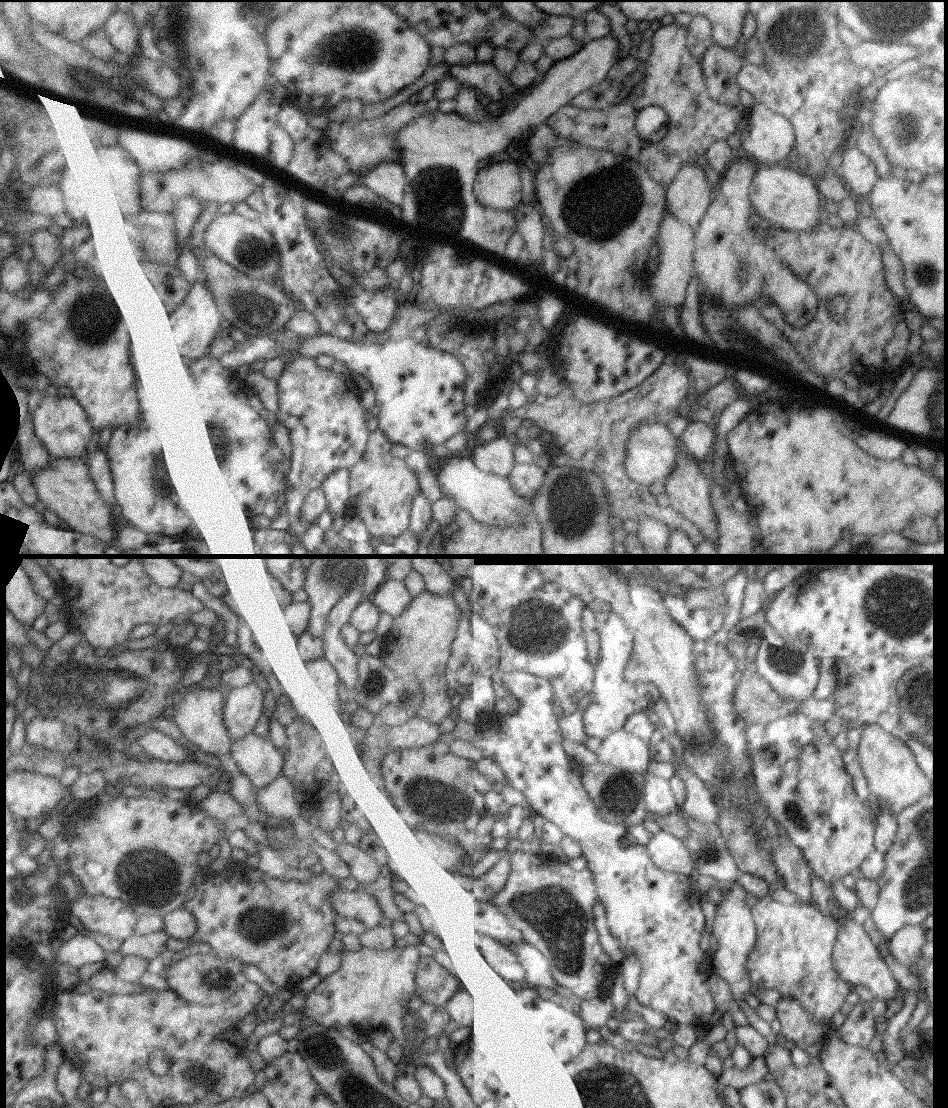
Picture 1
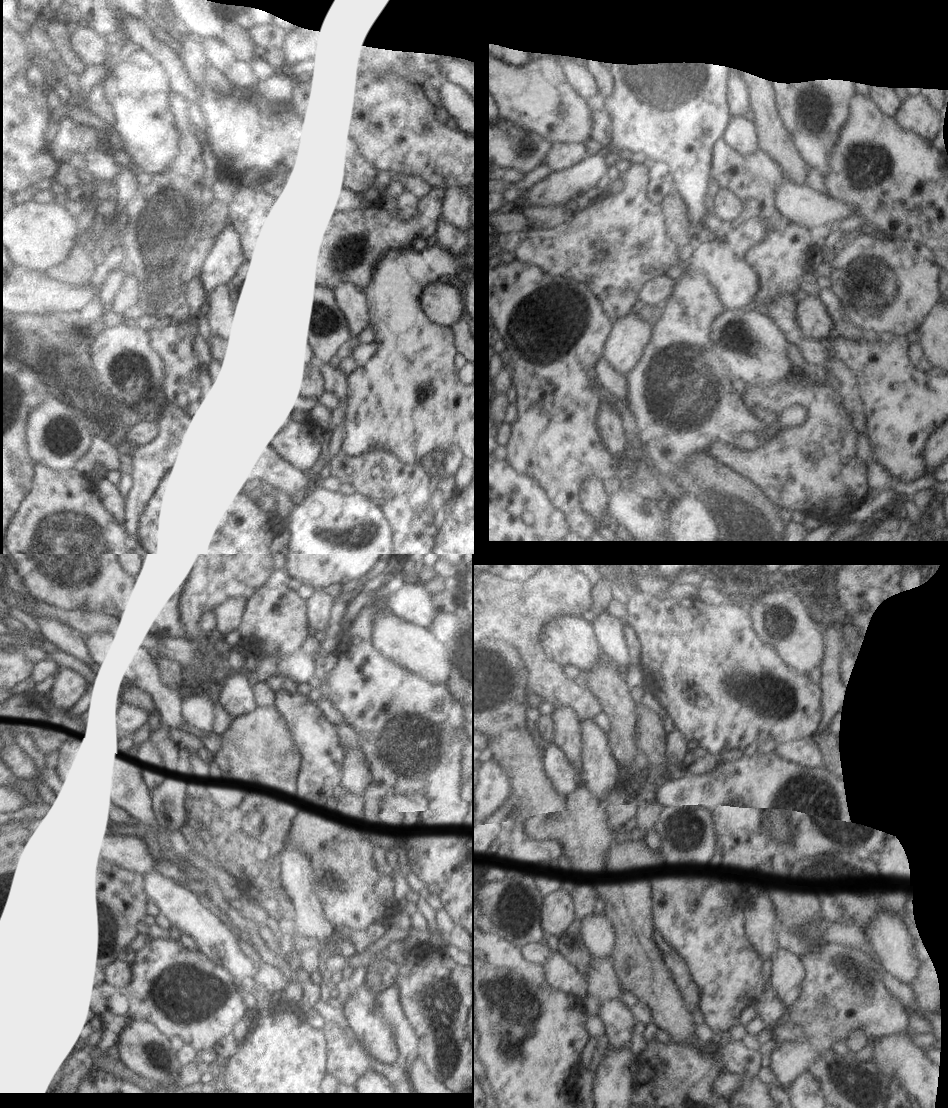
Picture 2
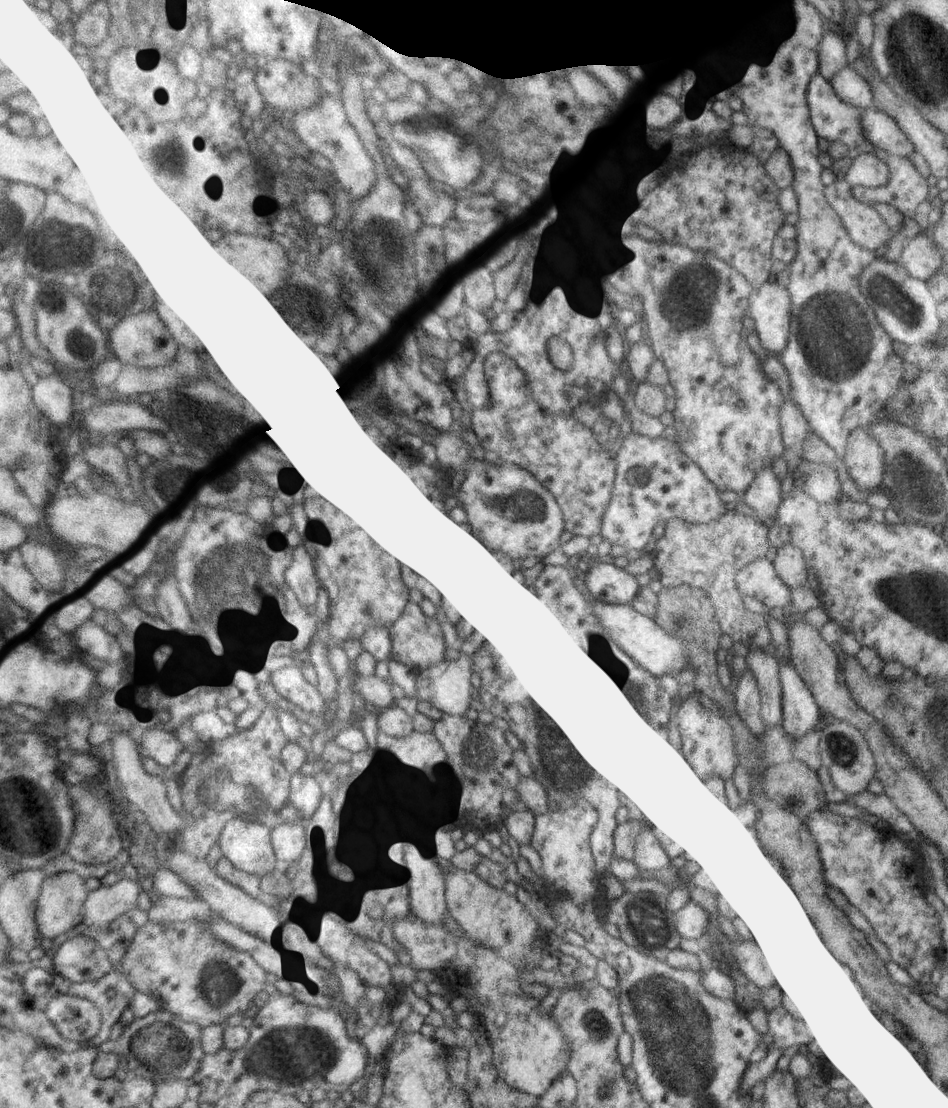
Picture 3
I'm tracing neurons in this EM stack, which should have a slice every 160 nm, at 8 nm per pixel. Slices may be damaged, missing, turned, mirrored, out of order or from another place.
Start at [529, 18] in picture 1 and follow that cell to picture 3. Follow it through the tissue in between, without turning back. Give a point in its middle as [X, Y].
[590, 91]

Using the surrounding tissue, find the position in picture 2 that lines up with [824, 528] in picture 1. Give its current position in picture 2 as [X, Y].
[720, 726]

